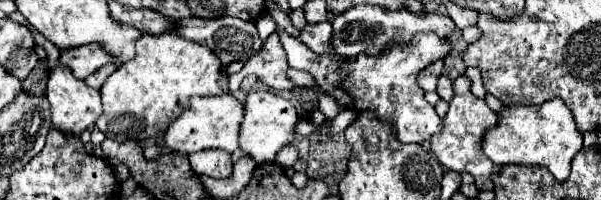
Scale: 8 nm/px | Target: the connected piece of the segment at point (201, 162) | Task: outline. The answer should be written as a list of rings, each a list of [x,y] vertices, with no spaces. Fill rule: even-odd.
[[[207,149],[207,151],[191,153],[189,163],[195,169],[195,173],[213,179],[227,179],[233,173],[231,153],[223,149]]]

